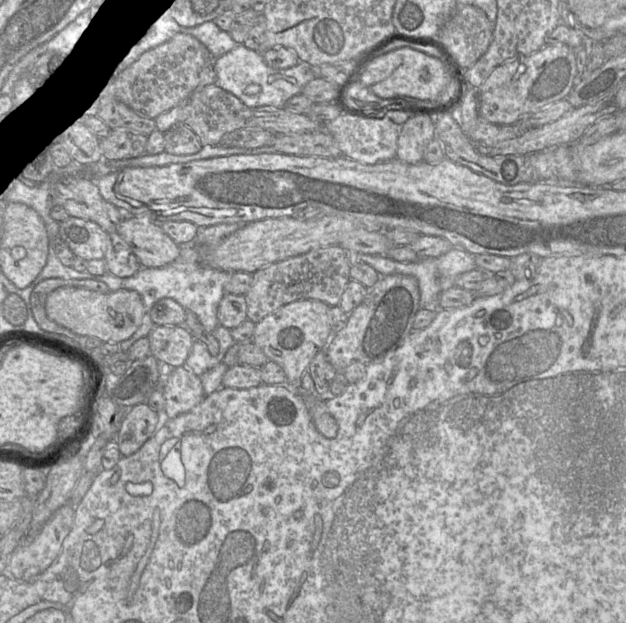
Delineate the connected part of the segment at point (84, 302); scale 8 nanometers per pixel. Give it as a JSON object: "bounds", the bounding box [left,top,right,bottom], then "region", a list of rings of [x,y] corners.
{"bounds":[45,286,146,343],"region":[[[73,286],[52,291],[47,296],[45,310],[49,319],[71,332],[110,343],[120,343],[130,338],[138,330],[146,314],[142,298],[134,290],[120,289],[100,293]]]}

